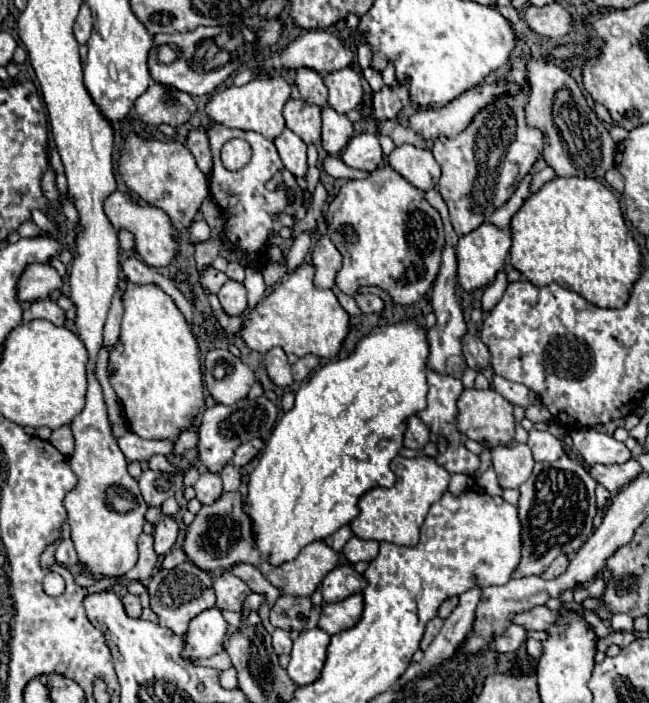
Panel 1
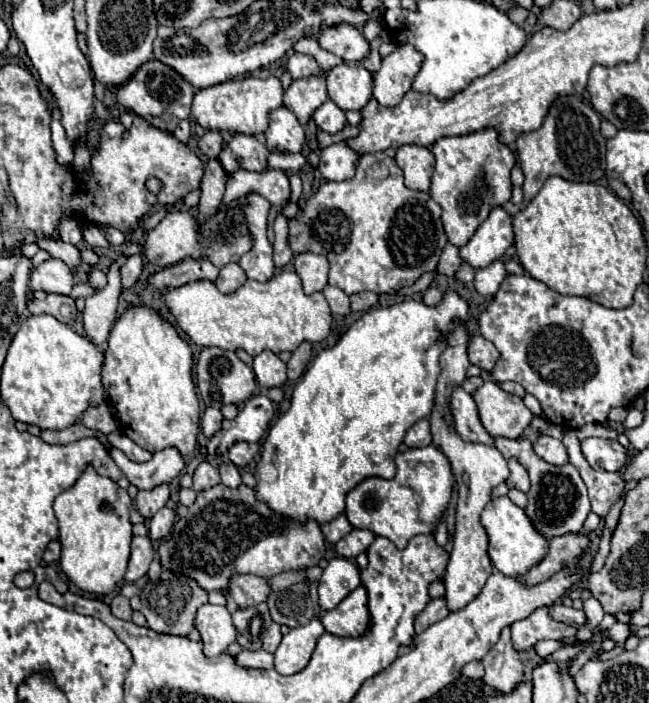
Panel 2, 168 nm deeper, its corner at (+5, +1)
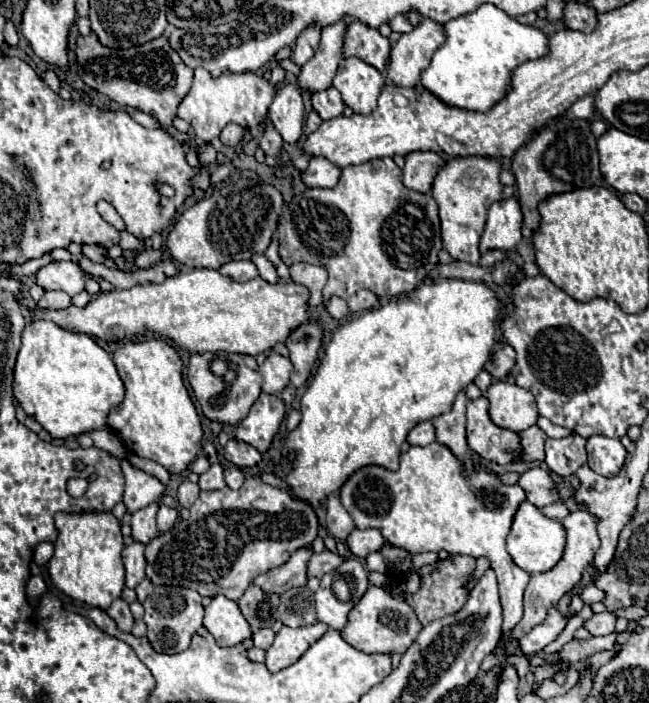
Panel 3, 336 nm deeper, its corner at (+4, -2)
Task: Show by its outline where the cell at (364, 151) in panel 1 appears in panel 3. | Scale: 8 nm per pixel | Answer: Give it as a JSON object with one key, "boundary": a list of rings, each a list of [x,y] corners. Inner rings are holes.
{"boundary":[[[313,158],[307,170],[301,172],[301,180],[307,188],[333,188],[339,180],[339,168],[327,158]]]}

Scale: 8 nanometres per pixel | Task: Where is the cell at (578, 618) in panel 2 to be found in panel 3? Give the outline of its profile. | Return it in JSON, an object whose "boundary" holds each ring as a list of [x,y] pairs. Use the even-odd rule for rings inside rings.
{"boundary":[[[611,612],[593,614],[593,618],[585,622],[585,628],[587,628],[593,636],[611,634],[611,632],[615,630],[615,614],[611,614]]]}

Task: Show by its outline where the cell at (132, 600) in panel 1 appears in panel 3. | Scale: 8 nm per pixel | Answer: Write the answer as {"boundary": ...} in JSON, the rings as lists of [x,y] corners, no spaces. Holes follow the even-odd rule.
{"boundary":[[[121,598],[113,600],[113,604],[109,606],[107,614],[115,620],[115,624],[117,624],[119,630],[123,630],[123,632],[131,632],[131,628],[133,628],[133,616],[131,616],[129,604],[127,604],[125,600],[121,600]]]}

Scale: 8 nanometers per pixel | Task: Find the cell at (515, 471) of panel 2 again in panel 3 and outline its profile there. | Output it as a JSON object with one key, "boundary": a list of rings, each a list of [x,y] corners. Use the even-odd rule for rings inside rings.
{"boundary":[[[541,468],[527,470],[525,474],[521,474],[521,478],[519,478],[517,484],[527,492],[527,500],[531,504],[539,506],[539,508],[549,506],[549,504],[555,504],[555,502],[561,502],[559,486]]]}

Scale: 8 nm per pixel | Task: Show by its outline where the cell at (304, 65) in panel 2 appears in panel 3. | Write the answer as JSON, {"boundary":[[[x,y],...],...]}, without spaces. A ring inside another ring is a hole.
{"boundary":[[[309,24],[307,28],[301,30],[301,34],[297,36],[295,40],[295,48],[293,48],[293,62],[297,66],[303,66],[313,54],[315,54],[315,48],[319,44],[319,24]]]}

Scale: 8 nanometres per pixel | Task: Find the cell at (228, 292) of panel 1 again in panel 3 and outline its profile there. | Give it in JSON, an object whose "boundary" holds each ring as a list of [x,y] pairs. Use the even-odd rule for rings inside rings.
{"boundary":[[[251,260],[227,262],[219,268],[219,272],[223,272],[223,276],[231,276],[233,280],[239,280],[239,282],[247,282],[247,280],[253,280],[259,276],[259,272]]]}

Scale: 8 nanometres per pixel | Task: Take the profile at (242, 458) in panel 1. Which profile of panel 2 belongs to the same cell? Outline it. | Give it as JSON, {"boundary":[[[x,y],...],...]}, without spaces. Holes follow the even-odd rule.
{"boundary":[[[242,441],[242,443],[236,443],[236,445],[230,447],[228,457],[230,457],[230,461],[232,461],[234,465],[242,467],[242,465],[246,465],[248,461],[252,461],[252,457],[258,453],[258,449],[260,449],[258,443],[246,443],[246,441]]]}

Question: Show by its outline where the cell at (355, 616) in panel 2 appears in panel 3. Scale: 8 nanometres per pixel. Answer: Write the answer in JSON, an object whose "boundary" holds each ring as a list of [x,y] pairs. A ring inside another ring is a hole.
{"boundary":[[[369,586],[363,600],[359,600],[359,604],[355,604],[355,608],[351,610],[347,628],[343,628],[341,636],[353,648],[357,648],[365,654],[373,654],[373,652],[405,654],[405,650],[413,644],[413,640],[421,632],[421,628],[423,628],[423,624],[419,622],[415,610],[405,602],[405,598],[397,598],[385,588]]]}

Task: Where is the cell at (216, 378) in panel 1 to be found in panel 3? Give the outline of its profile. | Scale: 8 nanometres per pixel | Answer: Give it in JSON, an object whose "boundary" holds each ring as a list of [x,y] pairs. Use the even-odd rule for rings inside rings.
{"boundary":[[[211,352],[193,354],[187,364],[187,380],[197,402],[201,404],[203,414],[211,422],[221,422],[229,426],[237,426],[261,394],[261,374],[257,370],[257,362],[253,356],[247,354],[231,354],[231,358],[223,358]]]}

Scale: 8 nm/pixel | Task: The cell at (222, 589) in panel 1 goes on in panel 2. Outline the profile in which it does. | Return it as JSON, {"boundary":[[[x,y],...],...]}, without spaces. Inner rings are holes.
{"boundary":[[[232,575],[226,591],[226,599],[230,599],[238,609],[254,607],[266,601],[270,589],[262,577],[256,575]]]}

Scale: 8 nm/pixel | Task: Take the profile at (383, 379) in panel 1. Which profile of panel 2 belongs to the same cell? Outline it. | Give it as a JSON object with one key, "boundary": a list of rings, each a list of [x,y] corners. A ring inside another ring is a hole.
{"boundary":[[[456,293],[444,295],[440,305],[436,305],[436,307],[426,307],[422,301],[412,301],[410,299],[410,301],[402,301],[402,303],[396,303],[392,307],[386,307],[386,309],[370,309],[342,335],[342,339],[334,347],[320,351],[316,355],[316,359],[312,361],[312,365],[308,367],[308,371],[300,377],[302,381],[294,387],[290,409],[284,415],[280,415],[278,421],[268,431],[268,437],[266,437],[264,449],[262,449],[262,459],[260,459],[260,463],[256,467],[256,473],[254,473],[254,477],[256,477],[254,491],[258,495],[258,501],[266,503],[272,511],[276,511],[276,513],[300,523],[300,525],[304,525],[308,519],[318,521],[318,525],[324,525],[324,523],[330,523],[332,519],[336,519],[340,513],[344,513],[344,509],[346,509],[344,499],[358,483],[362,483],[368,477],[392,479],[394,473],[396,473],[394,455],[398,453],[398,447],[400,447],[400,443],[406,435],[406,429],[410,429],[410,425],[414,425],[414,421],[420,421],[420,419],[424,419],[432,413],[434,387],[436,387],[436,377],[440,373],[438,357],[440,357],[442,349],[446,347],[446,343],[442,339],[444,339],[446,333],[450,333],[454,329],[456,321],[466,323],[466,319],[468,319],[468,303],[464,299],[460,299]]]}

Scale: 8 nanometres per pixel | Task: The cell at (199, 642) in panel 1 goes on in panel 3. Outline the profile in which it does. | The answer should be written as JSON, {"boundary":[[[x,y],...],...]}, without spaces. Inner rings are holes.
{"boundary":[[[223,594],[215,596],[205,608],[203,626],[213,634],[219,646],[235,646],[253,634],[237,602],[225,598]]]}

